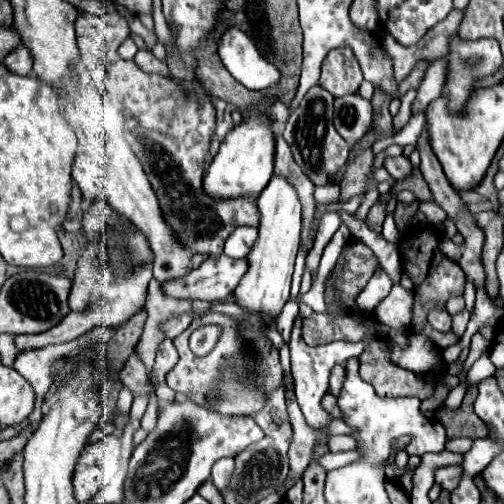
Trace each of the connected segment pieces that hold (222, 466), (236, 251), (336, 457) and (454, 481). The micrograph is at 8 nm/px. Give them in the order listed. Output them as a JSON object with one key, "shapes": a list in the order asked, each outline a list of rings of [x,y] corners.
{"shapes":[[[[218,459],[212,467],[212,483],[220,489],[220,493],[230,485],[234,473],[234,459]]],[[[236,227],[232,231],[232,235],[226,239],[226,247],[224,247],[224,253],[228,257],[246,257],[252,243],[256,241],[256,235],[258,235],[258,229],[256,227]]],[[[356,450],[344,451],[333,453],[330,452],[322,456],[318,463],[326,469],[326,471],[331,471],[343,467],[349,463],[355,462],[360,459],[360,454]]],[[[456,465],[456,467],[440,467],[440,469],[436,469],[434,473],[434,481],[442,487],[442,489],[446,489],[446,491],[452,491],[452,489],[456,489],[456,485],[458,485],[458,479],[460,479],[460,473],[462,469]]]]}

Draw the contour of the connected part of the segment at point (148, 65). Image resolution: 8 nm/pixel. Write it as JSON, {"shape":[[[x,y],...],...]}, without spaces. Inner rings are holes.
{"shape":[[[140,49],[134,57],[134,63],[142,69],[142,71],[148,71],[148,73],[157,73],[166,78],[172,79],[172,75],[164,61],[158,61],[150,51],[146,49]]]}

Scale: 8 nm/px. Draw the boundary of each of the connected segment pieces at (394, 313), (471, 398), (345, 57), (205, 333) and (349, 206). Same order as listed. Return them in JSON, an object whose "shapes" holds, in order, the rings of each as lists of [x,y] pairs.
{"shapes":[[[[398,285],[390,291],[390,295],[374,309],[374,315],[380,323],[392,327],[392,329],[408,329],[410,315],[412,315],[414,295]]],[[[470,387],[466,391],[466,397],[464,397],[464,401],[462,401],[462,405],[458,409],[442,407],[442,409],[436,411],[434,417],[444,425],[448,439],[456,439],[456,437],[478,439],[478,437],[486,437],[488,435],[488,427],[474,413],[476,395],[478,395],[478,389]]],[[[348,47],[334,49],[326,55],[322,63],[320,87],[330,91],[334,97],[356,93],[362,79],[360,65],[356,65],[356,57]]],[[[202,325],[190,335],[190,349],[194,355],[206,355],[220,339],[220,325]]],[[[359,195],[356,197],[353,197],[350,199],[350,201],[347,201],[346,203],[333,203],[326,207],[326,212],[330,211],[346,211],[347,213],[350,213],[351,215],[354,215],[356,211],[358,210],[359,206],[364,200],[365,195]]]]}

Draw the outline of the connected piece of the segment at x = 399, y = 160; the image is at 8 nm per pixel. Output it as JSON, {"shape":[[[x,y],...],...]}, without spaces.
{"shape":[[[386,157],[386,161],[384,161],[384,167],[386,167],[386,171],[394,177],[394,179],[404,179],[404,177],[408,177],[410,175],[410,171],[412,171],[412,163],[408,161],[408,157]]]}

